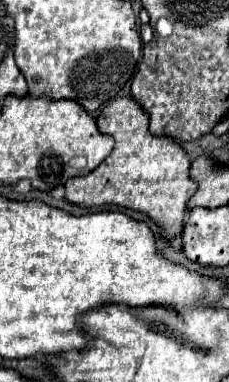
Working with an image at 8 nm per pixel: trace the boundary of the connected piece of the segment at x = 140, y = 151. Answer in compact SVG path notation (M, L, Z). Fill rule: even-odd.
M132 95L112 99L96 123L102 133L114 137L114 149L92 173L66 181L66 199L80 207L110 203L142 211L152 217L162 229L162 235L172 241L174 235L182 233L186 203L198 189L198 183L194 183L190 175L190 157L184 147L170 137L154 137L148 131L148 121L146 111L136 105Z

